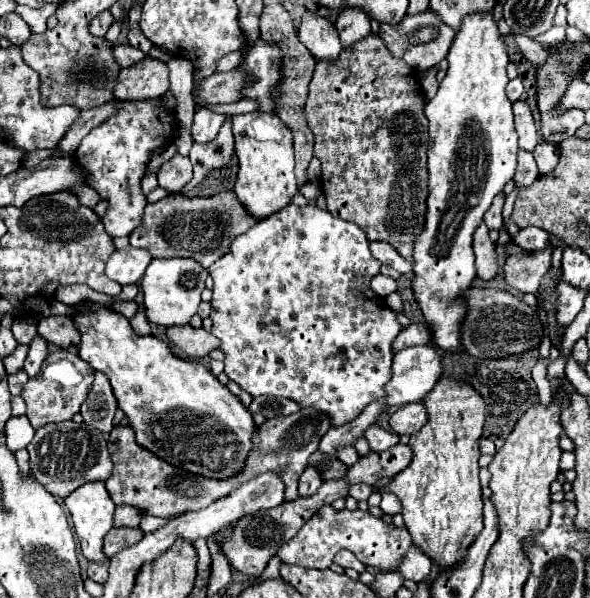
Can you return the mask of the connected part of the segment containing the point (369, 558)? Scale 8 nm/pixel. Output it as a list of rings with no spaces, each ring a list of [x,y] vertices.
[[[323,506],[309,518],[309,522],[305,522],[305,526],[299,530],[295,538],[291,538],[289,542],[285,542],[285,546],[281,546],[277,556],[287,564],[325,570],[331,566],[333,556],[345,548],[351,550],[365,566],[377,566],[383,572],[387,572],[401,562],[409,546],[411,538],[407,530],[397,530],[395,526],[383,522],[381,518],[375,518],[371,512],[363,510],[351,512],[347,508],[335,510],[333,506]]]

